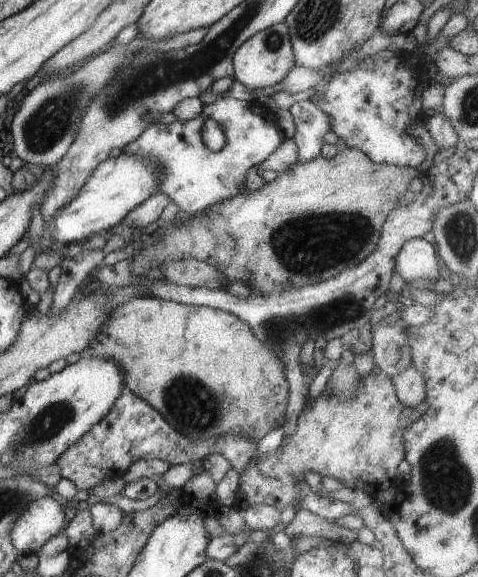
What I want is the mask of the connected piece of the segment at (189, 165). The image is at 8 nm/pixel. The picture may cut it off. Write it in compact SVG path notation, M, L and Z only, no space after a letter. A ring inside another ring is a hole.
M222 96L214 103L204 104L202 115L187 122L176 118L169 125L152 124L124 150L132 155L159 161L161 191L178 205L178 213L169 226L178 228L210 206L240 194L248 170L255 169L276 151L285 138L277 124L276 112L272 109L263 106L257 99L237 100ZM208 118L221 125L226 138L226 145L217 152L209 150L202 143L201 127L204 119Z

